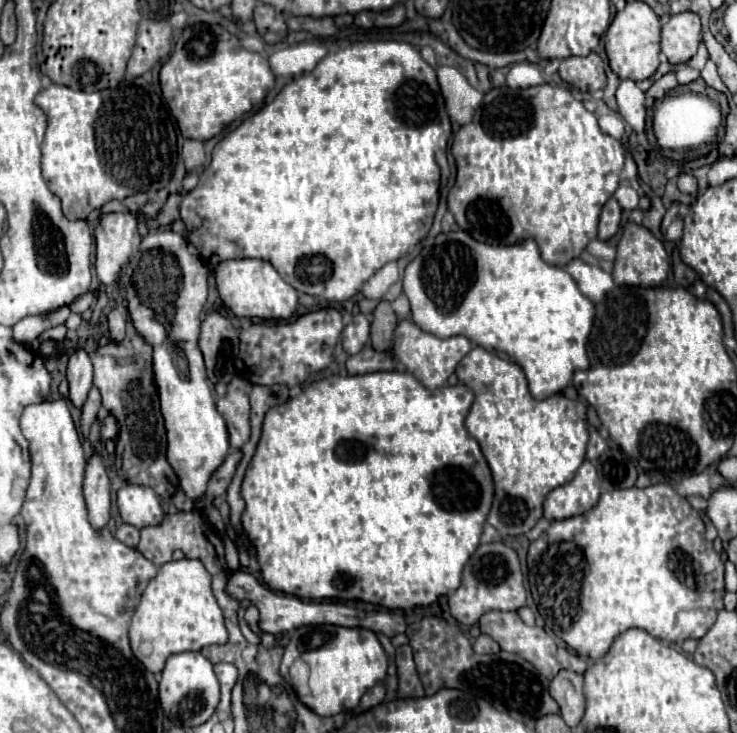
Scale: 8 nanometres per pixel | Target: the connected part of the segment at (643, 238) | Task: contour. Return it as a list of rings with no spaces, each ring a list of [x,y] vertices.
[[[626,223],[622,229],[622,237],[618,241],[618,255],[614,261],[614,281],[616,285],[628,285],[628,287],[660,287],[660,283],[668,277],[668,255],[662,245],[644,225]]]

